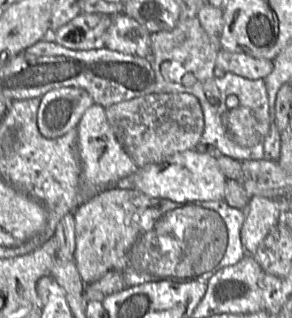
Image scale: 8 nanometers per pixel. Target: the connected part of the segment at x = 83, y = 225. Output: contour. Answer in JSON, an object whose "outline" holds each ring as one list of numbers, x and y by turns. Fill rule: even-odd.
{"outline":[[109,187,75,209,74,261,84,284,91,284,114,269,115,264,128,252,138,236,143,216,155,207,150,206,151,198,137,189]]}

